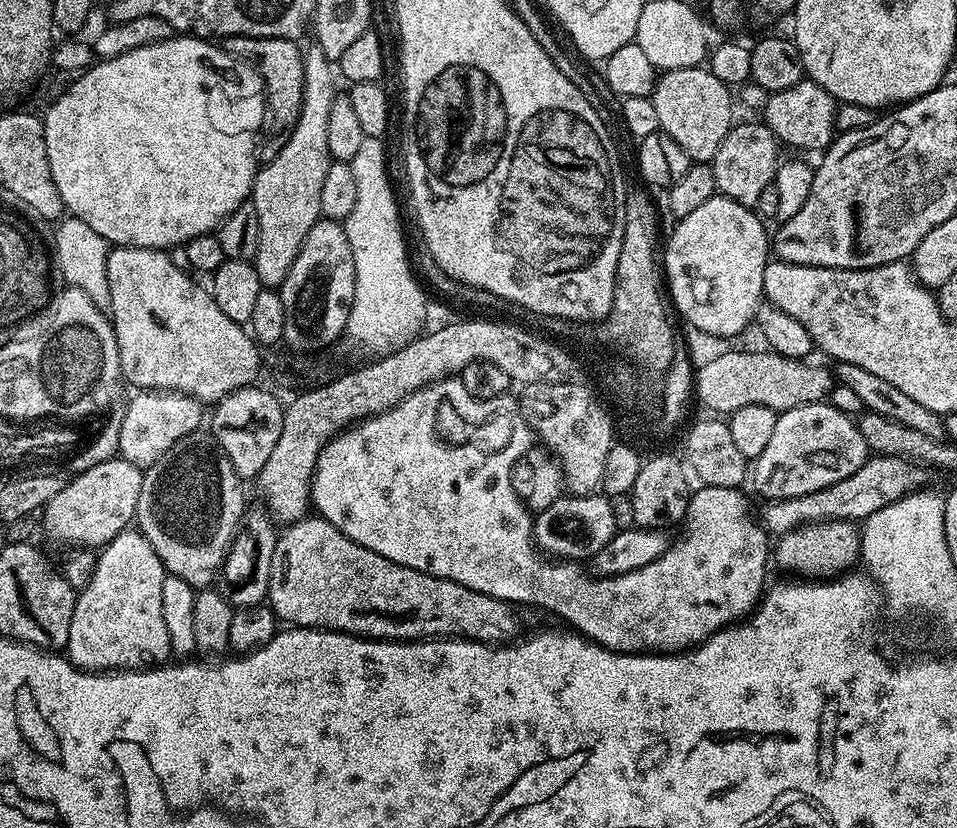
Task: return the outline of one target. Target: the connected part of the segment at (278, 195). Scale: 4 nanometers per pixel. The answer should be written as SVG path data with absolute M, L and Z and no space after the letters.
M315 42L309 43L309 48L305 47L303 54L304 85L298 122L290 138L286 138L286 146L282 146L282 150L278 150L278 154L274 154L274 158L257 171L256 181L252 183L250 203L254 210L258 210L258 254L254 263L261 285L268 290L279 289L283 284L286 274L290 274L290 266L294 266L294 258L298 258L298 250L302 250L302 242L306 242L306 234L310 234L316 221L321 219L322 181L326 178L326 170L334 163L330 154L330 106L334 106L338 95L338 76L334 71L333 61L322 54Z

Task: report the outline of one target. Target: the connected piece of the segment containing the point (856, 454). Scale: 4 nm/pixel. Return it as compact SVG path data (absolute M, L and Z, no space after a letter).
M830 402L808 403L777 415L769 445L753 461L750 484L768 502L801 497L854 474L869 455L866 440L851 417Z

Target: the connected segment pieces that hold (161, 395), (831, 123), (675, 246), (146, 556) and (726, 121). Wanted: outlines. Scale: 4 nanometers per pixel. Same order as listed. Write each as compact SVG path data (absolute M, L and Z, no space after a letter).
M142 390L134 395L119 419L119 455L121 459L143 470L186 434L201 427L203 405L183 392Z
M803 78L786 90L771 93L762 109L762 122L776 135L781 145L792 148L805 148L808 152L819 153L831 145L836 131L837 101L822 86Z
M717 194L710 198L710 202L698 206L698 210L679 217L675 223L676 229L664 254L662 250L662 272L677 310L708 336L738 335L747 324L755 321L756 311L765 299L764 275L770 262L770 232L764 229L765 221L749 205Z
M125 530L99 549L90 582L76 594L74 618L70 618L70 634L66 655L75 668L86 672L143 670L165 663L172 656L170 634L162 619L162 582L164 564L154 554L154 546L138 530Z
M704 66L670 69L659 73L656 88L650 98L654 102L654 110L658 114L660 131L670 138L674 138L674 142L678 142L678 146L682 146L689 161L707 164L714 158L714 154L718 154L718 146L722 146L722 138L726 138L726 134L732 129L734 123L734 117L732 117L734 96L733 93L731 96L728 92L731 92L729 85L718 82L718 78L714 78L714 74Z

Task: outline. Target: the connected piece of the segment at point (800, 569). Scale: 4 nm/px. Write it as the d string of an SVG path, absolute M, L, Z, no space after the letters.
M824 521L821 524L804 525L788 532L777 541L774 548L774 560L786 570L798 574L800 578L810 580L833 579L847 573L855 561L860 558L860 531L853 521Z

